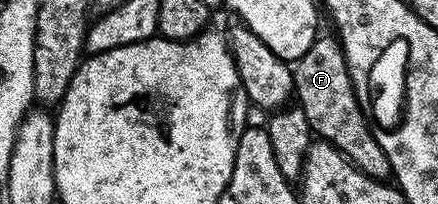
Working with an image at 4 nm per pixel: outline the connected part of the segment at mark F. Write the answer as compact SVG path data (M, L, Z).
M332 34L318 35L310 50L298 58L291 69L295 103L306 114L306 122L310 122L313 133L321 141L333 144L354 167L362 170L362 174L387 181L392 176L390 158L386 158L386 150L378 146L360 107L339 39Z

